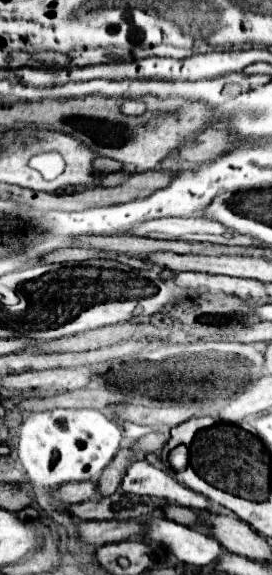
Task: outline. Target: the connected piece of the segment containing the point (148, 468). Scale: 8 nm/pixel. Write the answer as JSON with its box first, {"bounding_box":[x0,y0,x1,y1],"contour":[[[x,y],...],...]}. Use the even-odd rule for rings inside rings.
{"bounding_box":[122,461,216,513],"contour":[[[134,461],[128,467],[122,479],[122,489],[132,495],[170,499],[178,505],[184,505],[196,511],[210,511],[210,513],[216,511],[216,507],[204,495],[198,495],[196,491],[182,487],[174,477],[166,475],[164,471],[150,465],[148,461]]]}

